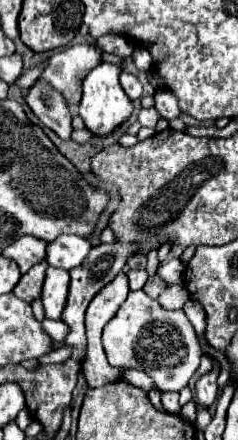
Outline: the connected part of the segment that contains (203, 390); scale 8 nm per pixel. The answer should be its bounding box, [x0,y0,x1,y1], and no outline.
[196,353,220,408]

